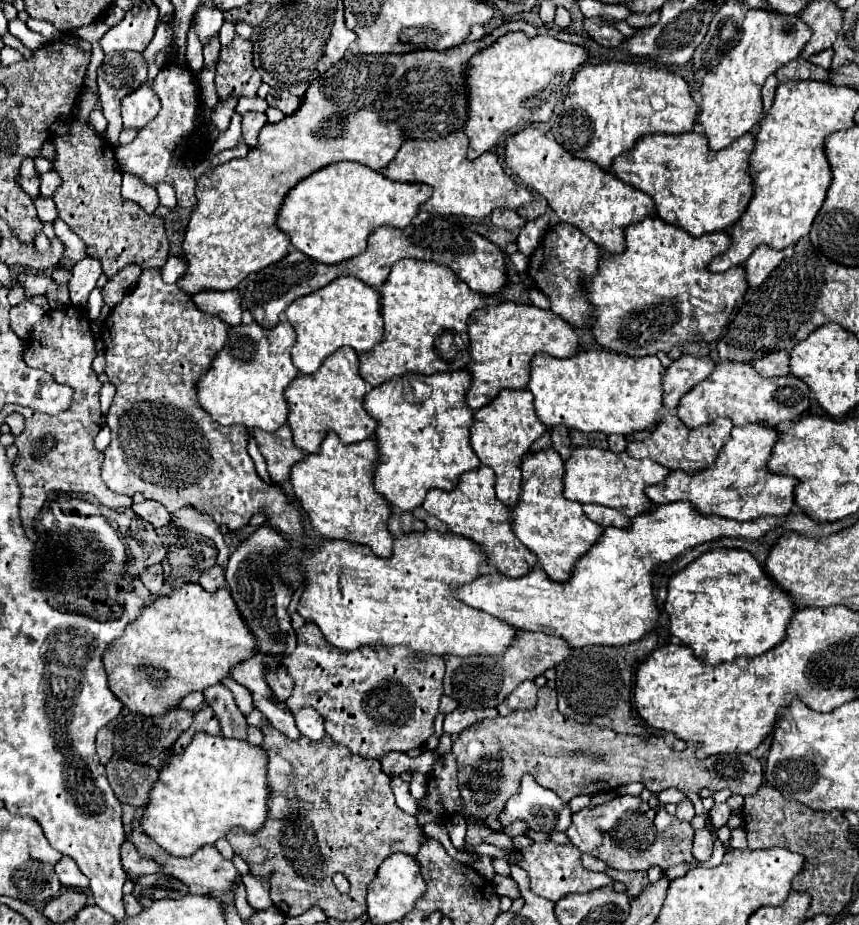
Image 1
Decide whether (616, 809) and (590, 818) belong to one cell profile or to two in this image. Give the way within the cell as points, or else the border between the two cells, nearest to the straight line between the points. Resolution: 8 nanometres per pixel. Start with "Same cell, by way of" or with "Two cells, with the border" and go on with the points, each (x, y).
Same cell, by way of (602, 821)

